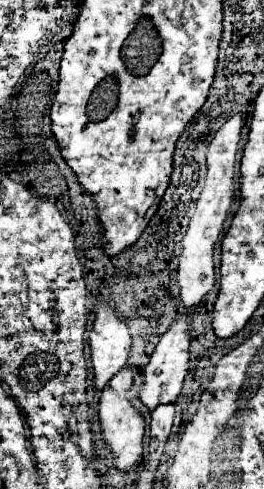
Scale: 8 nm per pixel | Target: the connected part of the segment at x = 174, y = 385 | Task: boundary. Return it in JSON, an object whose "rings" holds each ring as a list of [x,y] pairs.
{"rings":[[[196,309],[178,315],[178,319],[170,327],[170,331],[160,337],[160,343],[156,345],[156,349],[150,357],[150,363],[144,369],[144,387],[138,393],[138,397],[148,407],[148,411],[154,411],[162,403],[176,403],[176,399],[182,393],[182,383],[184,383],[184,377],[188,375],[188,369],[190,369],[188,367],[188,361],[190,361],[190,357],[188,357],[188,347],[190,347],[188,321],[194,317],[194,311]]]}

